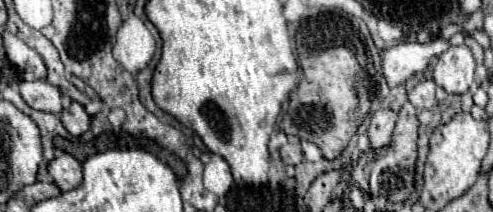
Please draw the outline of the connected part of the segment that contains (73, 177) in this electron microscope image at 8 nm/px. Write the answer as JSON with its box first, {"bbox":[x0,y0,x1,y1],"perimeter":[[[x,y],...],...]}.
{"bbox":[49,153,83,191],"perimeter":[[[61,153],[49,163],[49,173],[55,179],[55,185],[61,191],[71,191],[81,185],[83,181],[83,171],[81,171],[81,161],[77,161],[73,155]]]}

